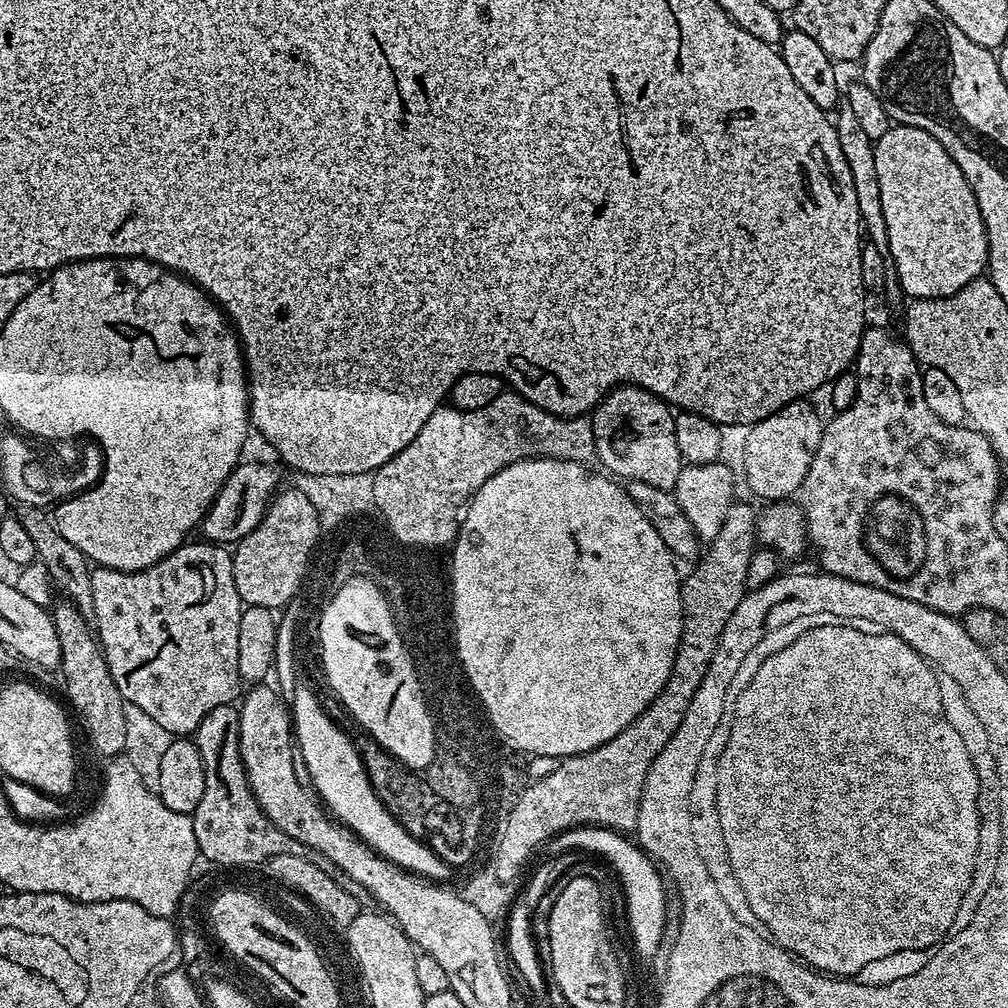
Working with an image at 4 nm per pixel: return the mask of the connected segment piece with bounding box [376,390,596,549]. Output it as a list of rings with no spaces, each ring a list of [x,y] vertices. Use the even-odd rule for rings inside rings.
[[[504,390],[500,396],[494,398],[489,405],[483,406],[480,410],[462,410],[453,406],[441,406],[434,410],[434,414],[430,414],[430,418],[426,418],[426,426],[422,426],[422,430],[418,430],[418,435],[414,437],[414,442],[410,442],[410,446],[406,446],[406,450],[402,450],[394,458],[390,458],[390,462],[386,462],[380,467],[379,479],[376,480],[376,498],[378,508],[387,515],[387,520],[395,529],[397,536],[401,540],[411,541],[419,544],[434,544],[438,549],[451,545],[456,539],[457,532],[460,531],[460,519],[462,509],[471,500],[472,496],[482,486],[482,482],[486,482],[486,478],[490,478],[494,474],[498,474],[498,470],[502,470],[506,466],[510,466],[519,460],[573,460],[582,465],[589,463],[596,454],[596,443],[594,442],[594,430],[592,429],[592,421],[587,415],[573,416],[555,416],[546,410],[542,410],[538,406],[534,406],[534,402],[530,402],[526,398],[522,398],[517,392]]]

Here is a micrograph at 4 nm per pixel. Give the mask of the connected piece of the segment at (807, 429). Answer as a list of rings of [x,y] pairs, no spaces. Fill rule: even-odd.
[[[803,399],[793,404],[782,406],[770,418],[751,425],[747,429],[748,437],[744,440],[744,476],[748,479],[748,488],[764,502],[784,502],[795,497],[804,485],[806,470],[810,470],[810,462],[814,462],[814,454],[818,450],[818,442],[824,433],[824,424],[820,416]]]

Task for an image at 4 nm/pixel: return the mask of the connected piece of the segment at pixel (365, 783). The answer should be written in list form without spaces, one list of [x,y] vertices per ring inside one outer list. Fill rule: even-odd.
[[[317,655],[305,666],[304,672],[297,674],[290,712],[294,717],[294,740],[298,745],[299,759],[303,767],[304,764],[308,767],[307,779],[319,792],[331,815],[387,860],[405,870],[414,866],[414,860],[404,860],[404,852],[398,852],[398,840],[392,840],[392,820],[374,800],[374,796],[378,796],[378,788],[374,788],[376,784],[364,758],[366,742],[374,742],[386,750],[389,750],[388,744],[384,744],[384,740],[380,740],[380,736],[376,736],[376,732],[372,732],[356,712],[352,712],[352,704],[340,696],[340,688],[336,688],[336,684],[332,684],[332,676],[328,676],[328,660]],[[328,702],[334,702],[340,716],[332,714]]]

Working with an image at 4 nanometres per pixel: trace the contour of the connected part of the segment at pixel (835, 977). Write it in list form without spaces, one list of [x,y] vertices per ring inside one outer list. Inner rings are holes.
[[[976,812],[976,848],[972,857],[971,876],[967,877],[967,885],[963,895],[960,895],[955,916],[952,916],[951,924],[948,924],[943,935],[929,943],[921,944],[920,947],[897,948],[887,956],[865,961],[860,968],[853,972],[844,972],[838,966],[831,965],[828,970],[829,981],[856,985],[859,988],[890,988],[892,984],[899,984],[904,979],[909,980],[914,974],[920,975],[923,968],[932,964],[933,960],[936,960],[936,956],[939,956],[948,944],[952,944],[953,940],[958,939],[956,932],[964,932],[964,924],[968,924],[968,920],[972,920],[972,908],[976,908],[976,900],[980,900],[980,892],[984,892],[984,888],[988,888],[988,884],[996,884],[996,872],[992,872],[992,868],[996,868],[996,864],[980,864],[980,856],[984,856],[984,832],[980,832],[980,828],[984,828],[984,820],[980,820],[980,816],[984,816],[984,812]]]

